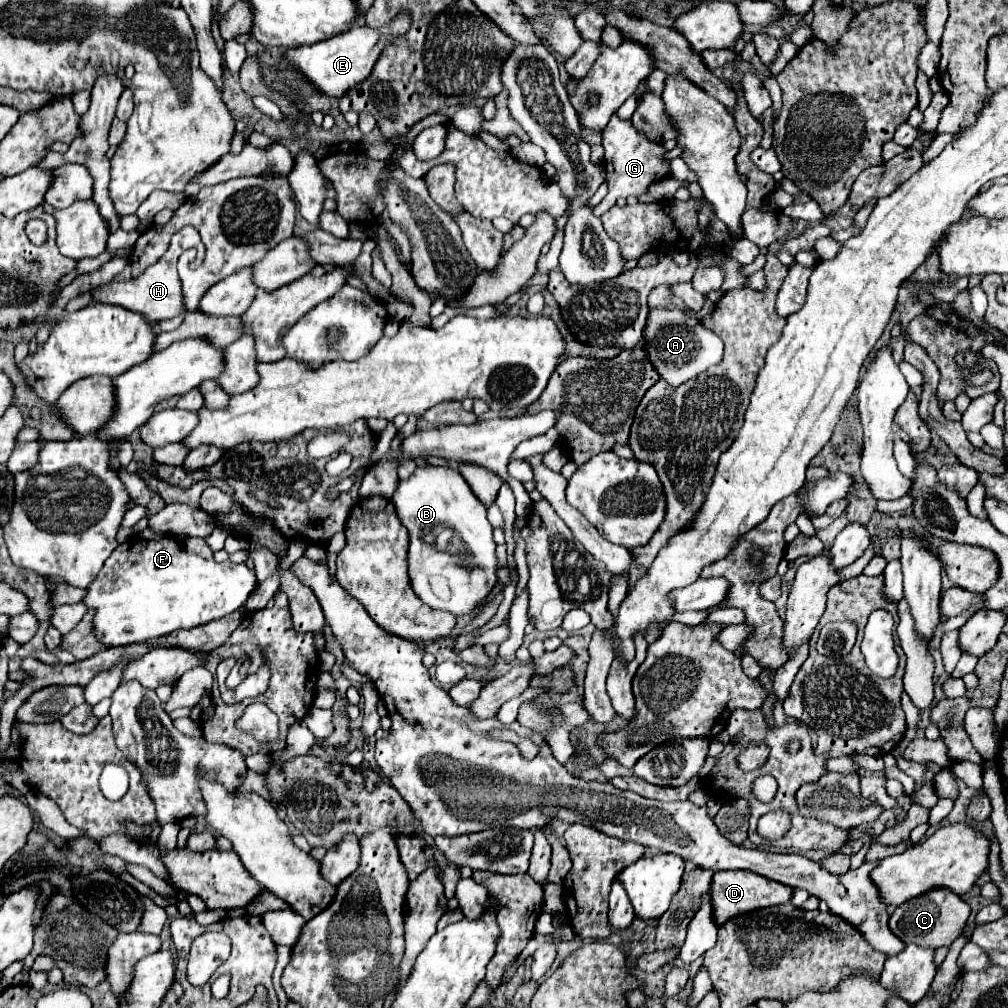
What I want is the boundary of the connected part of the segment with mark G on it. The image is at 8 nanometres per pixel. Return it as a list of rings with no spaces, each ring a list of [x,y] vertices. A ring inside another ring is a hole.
[[[616,114],[610,118],[608,126],[602,132],[602,146],[606,150],[606,184],[608,184],[608,194],[604,200],[594,208],[594,214],[600,218],[604,210],[610,210],[618,198],[628,198],[628,196],[642,196],[646,194],[648,186],[668,178],[670,176],[670,160],[664,160],[666,148],[662,144],[652,142],[644,132],[634,128],[632,120],[622,120]]]

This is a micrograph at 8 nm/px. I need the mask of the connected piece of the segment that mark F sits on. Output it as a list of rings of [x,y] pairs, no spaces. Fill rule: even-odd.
[[[146,528],[140,534],[134,534],[126,544],[120,544],[110,558],[104,562],[100,574],[94,578],[94,582],[86,588],[84,604],[86,608],[94,610],[92,618],[92,630],[98,642],[104,646],[126,646],[134,642],[148,642],[152,638],[166,636],[180,628],[196,628],[202,624],[208,624],[216,618],[222,618],[230,612],[236,612],[244,606],[248,594],[256,588],[256,576],[254,570],[250,570],[244,564],[232,564],[206,560],[198,554],[186,552],[184,544],[164,532],[156,532],[152,528]]]

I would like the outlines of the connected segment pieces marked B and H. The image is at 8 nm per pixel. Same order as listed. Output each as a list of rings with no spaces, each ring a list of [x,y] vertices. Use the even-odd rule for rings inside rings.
[[[416,466],[408,480],[400,480],[400,486],[390,500],[400,522],[410,534],[408,574],[416,596],[430,608],[446,610],[454,616],[470,614],[478,604],[484,602],[496,584],[496,542],[492,538],[492,526],[486,518],[486,506],[472,494],[466,480],[452,466]]]
[[[185,226],[178,231],[178,234],[172,236],[170,248],[168,252],[148,270],[144,270],[140,276],[124,280],[124,282],[108,282],[108,284],[100,284],[94,286],[92,290],[88,290],[92,294],[94,302],[102,302],[102,304],[116,304],[122,306],[126,310],[138,312],[144,316],[146,322],[156,322],[156,320],[166,320],[166,318],[174,318],[174,316],[182,316],[184,314],[184,302],[182,302],[182,294],[180,294],[180,280],[178,280],[178,272],[176,272],[176,262],[182,252],[186,249],[197,247],[203,244],[200,234],[192,226]]]

